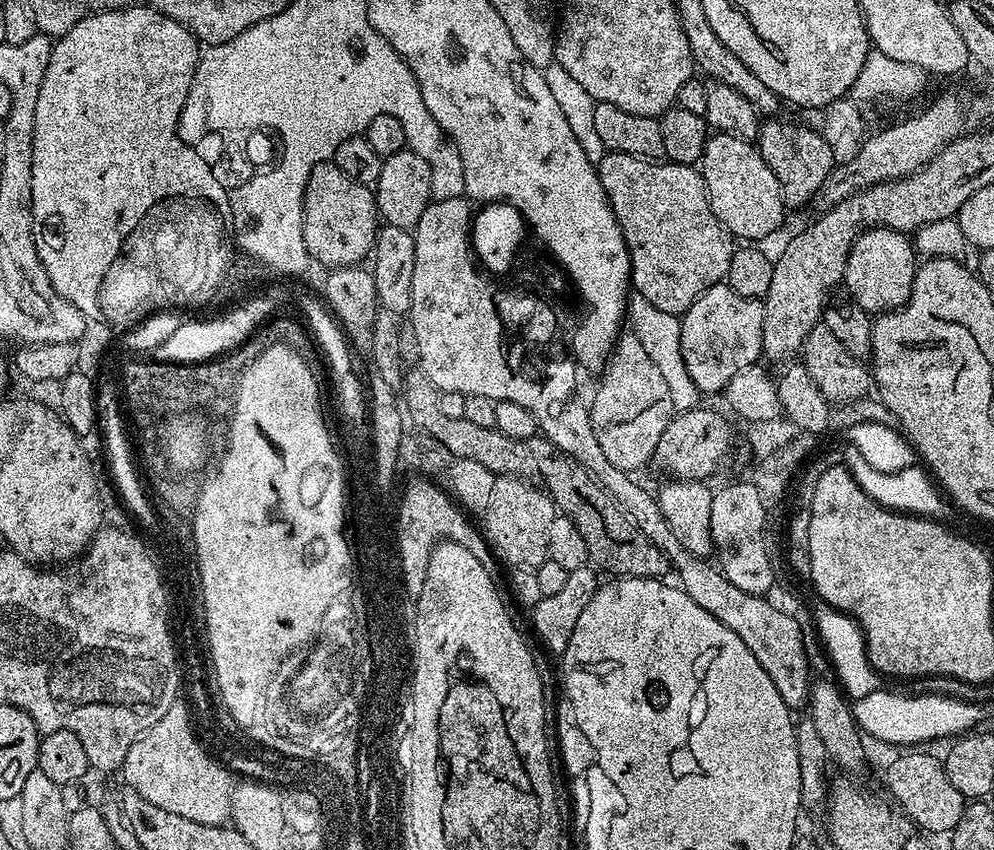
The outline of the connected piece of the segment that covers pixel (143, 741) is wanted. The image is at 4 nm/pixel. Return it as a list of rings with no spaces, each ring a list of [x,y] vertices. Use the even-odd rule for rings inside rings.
[[[177,698],[170,710],[130,746],[122,775],[131,791],[146,798],[146,802],[154,802],[154,806],[162,806],[162,810],[170,810],[170,814],[190,818],[190,822],[223,825],[232,814],[234,779],[232,772],[219,763],[221,761],[202,743],[189,705]]]

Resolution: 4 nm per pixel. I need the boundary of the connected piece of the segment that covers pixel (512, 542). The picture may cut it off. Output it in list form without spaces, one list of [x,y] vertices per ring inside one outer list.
[[[498,476],[490,497],[490,506],[486,506],[482,517],[482,532],[493,556],[501,565],[509,569],[535,569],[548,559],[546,537],[550,531],[550,522],[554,522],[556,515],[556,503],[543,488],[520,480],[517,476]]]

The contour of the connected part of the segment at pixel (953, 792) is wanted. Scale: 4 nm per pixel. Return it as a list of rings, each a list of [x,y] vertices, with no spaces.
[[[908,750],[904,754],[905,756],[890,761],[888,769],[884,772],[884,784],[889,792],[887,795],[895,801],[899,811],[903,812],[921,833],[952,833],[962,818],[966,801],[951,784],[950,778],[946,778],[944,761],[934,758],[923,750]]]

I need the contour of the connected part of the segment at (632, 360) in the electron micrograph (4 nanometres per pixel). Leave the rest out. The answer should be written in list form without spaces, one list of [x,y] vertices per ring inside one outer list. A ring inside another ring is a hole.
[[[631,330],[625,331],[617,340],[599,376],[600,385],[592,400],[590,396],[592,425],[598,446],[602,446],[602,454],[606,454],[606,458],[614,462],[618,470],[635,473],[635,468],[651,461],[658,438],[662,438],[662,430],[666,430],[672,421],[674,409],[670,402],[670,390],[658,366],[654,366],[642,342],[638,342],[635,332]]]

